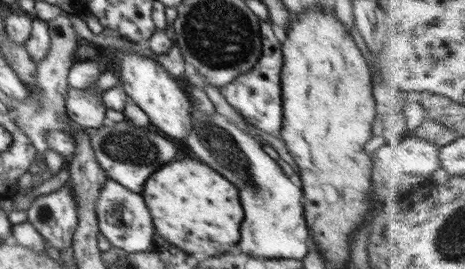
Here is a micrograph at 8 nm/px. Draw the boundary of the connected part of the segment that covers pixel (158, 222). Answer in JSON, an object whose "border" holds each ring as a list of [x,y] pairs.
{"border":[[[172,161],[164,165],[150,175],[142,197],[154,217],[156,231],[186,253],[225,253],[240,239],[240,223],[244,213],[238,201],[238,189],[228,179],[212,171],[206,163]]]}

